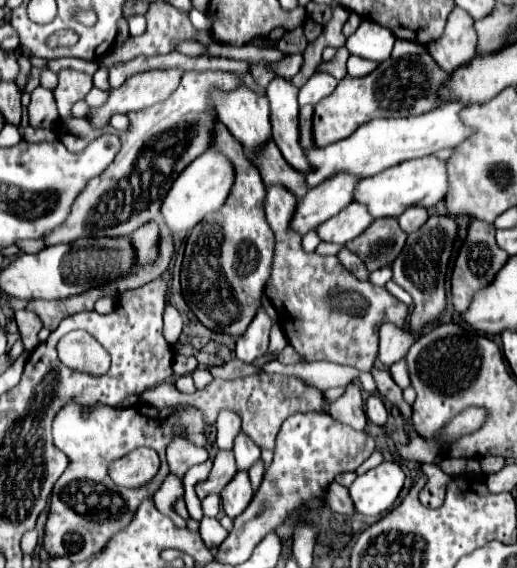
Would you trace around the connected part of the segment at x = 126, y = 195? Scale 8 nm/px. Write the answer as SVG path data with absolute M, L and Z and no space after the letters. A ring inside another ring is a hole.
M211 69L187 71L181 79L181 85L167 101L161 101L141 111L131 111L127 115L129 127L121 133L121 153L113 159L113 163L101 177L97 177L79 193L67 221L49 235L45 235L45 243L55 245L71 243L79 237L131 235L145 223L159 219L163 197L169 193L179 173L201 153L205 153L205 149L211 147L217 123L217 109L211 97L211 89L221 89L229 93L231 89L239 87L247 87L253 93L265 95L265 87L257 85L251 73L227 73ZM163 147L167 147L167 155L157 155ZM135 173L145 173L145 183L131 183L131 177Z

